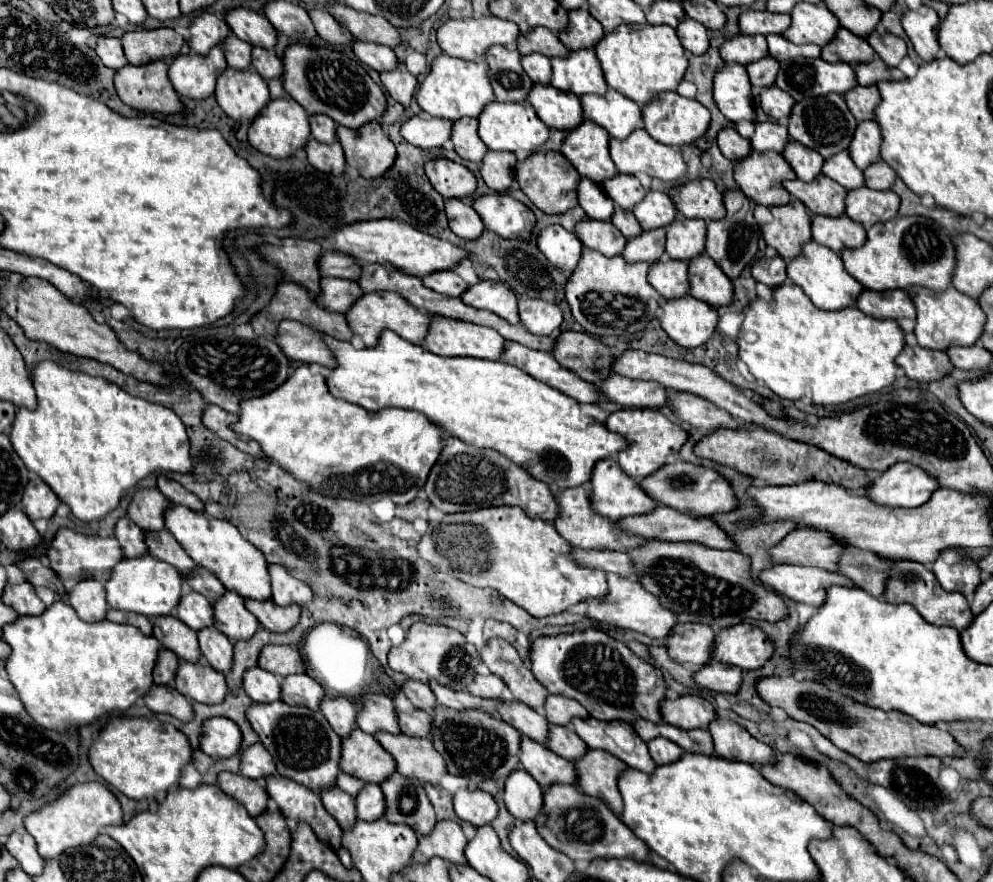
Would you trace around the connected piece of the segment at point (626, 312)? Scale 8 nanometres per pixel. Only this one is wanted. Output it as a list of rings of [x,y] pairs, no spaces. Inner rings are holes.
[[[584,247],[576,269],[570,273],[564,285],[572,317],[584,327],[584,331],[596,337],[642,331],[648,325],[648,321],[656,315],[658,303],[662,303],[662,297],[648,283],[646,273],[648,263],[626,263],[620,255],[606,257]],[[630,305],[640,305],[640,311]]]

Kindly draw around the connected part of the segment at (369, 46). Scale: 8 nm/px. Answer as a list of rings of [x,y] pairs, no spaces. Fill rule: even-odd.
[[[354,39],[352,51],[354,51],[354,55],[356,55],[362,63],[370,65],[370,67],[376,69],[376,71],[390,71],[390,69],[396,67],[396,63],[398,63],[394,51],[388,49],[388,47],[384,47],[384,45],[376,45],[376,43],[368,43],[368,41]]]

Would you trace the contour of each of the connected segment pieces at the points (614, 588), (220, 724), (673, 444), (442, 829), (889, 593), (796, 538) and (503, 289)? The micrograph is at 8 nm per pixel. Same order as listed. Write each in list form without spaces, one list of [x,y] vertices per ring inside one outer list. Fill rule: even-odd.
[[[608,573],[608,589],[610,593],[604,599],[590,599],[588,601],[588,617],[600,623],[608,623],[614,627],[622,627],[622,629],[632,629],[636,633],[648,635],[652,639],[666,639],[672,629],[678,625],[676,621],[676,613],[672,613],[670,609],[662,607],[660,601],[650,595],[638,581]]]
[[[224,717],[206,719],[202,723],[200,749],[210,757],[230,757],[240,749],[240,729]]]
[[[622,409],[612,413],[606,425],[610,431],[620,433],[630,441],[630,447],[618,455],[618,463],[636,481],[642,481],[644,477],[658,471],[662,465],[666,465],[668,455],[678,453],[680,447],[688,441],[688,431],[684,431],[678,423],[668,421],[656,409]]]
[[[436,821],[430,835],[418,833],[418,845],[412,853],[412,861],[426,863],[432,857],[442,857],[444,861],[466,865],[464,847],[468,839],[464,837],[456,821]]]
[[[896,561],[894,563],[892,575],[886,583],[886,597],[888,597],[888,603],[912,605],[932,625],[948,625],[948,627],[954,627],[958,631],[964,631],[974,621],[974,615],[970,611],[966,597],[960,595],[960,593],[944,591],[940,587],[936,575],[916,561]]]
[[[798,527],[788,533],[782,543],[770,551],[774,563],[790,565],[810,565],[828,571],[838,571],[838,561],[846,545],[836,543],[826,531],[816,531],[810,527]]]
[[[480,281],[478,285],[470,287],[464,295],[462,301],[470,307],[476,309],[486,309],[508,323],[518,323],[518,299],[512,289],[508,289],[504,283],[498,281]]]

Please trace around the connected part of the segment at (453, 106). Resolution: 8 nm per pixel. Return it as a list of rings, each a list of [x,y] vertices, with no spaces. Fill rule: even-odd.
[[[438,55],[430,63],[430,71],[416,91],[416,101],[432,117],[442,117],[456,121],[460,117],[478,117],[486,103],[494,101],[492,87],[488,83],[486,61],[464,61],[448,55]]]

